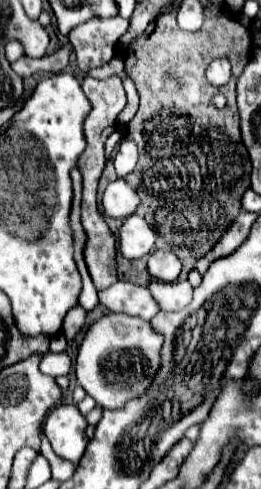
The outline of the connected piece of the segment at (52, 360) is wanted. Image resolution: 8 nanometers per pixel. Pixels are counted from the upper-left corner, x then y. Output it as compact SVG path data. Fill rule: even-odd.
M48 352L42 362L40 362L40 370L48 376L68 376L70 372L70 356L66 352L60 352L60 354L52 354Z

